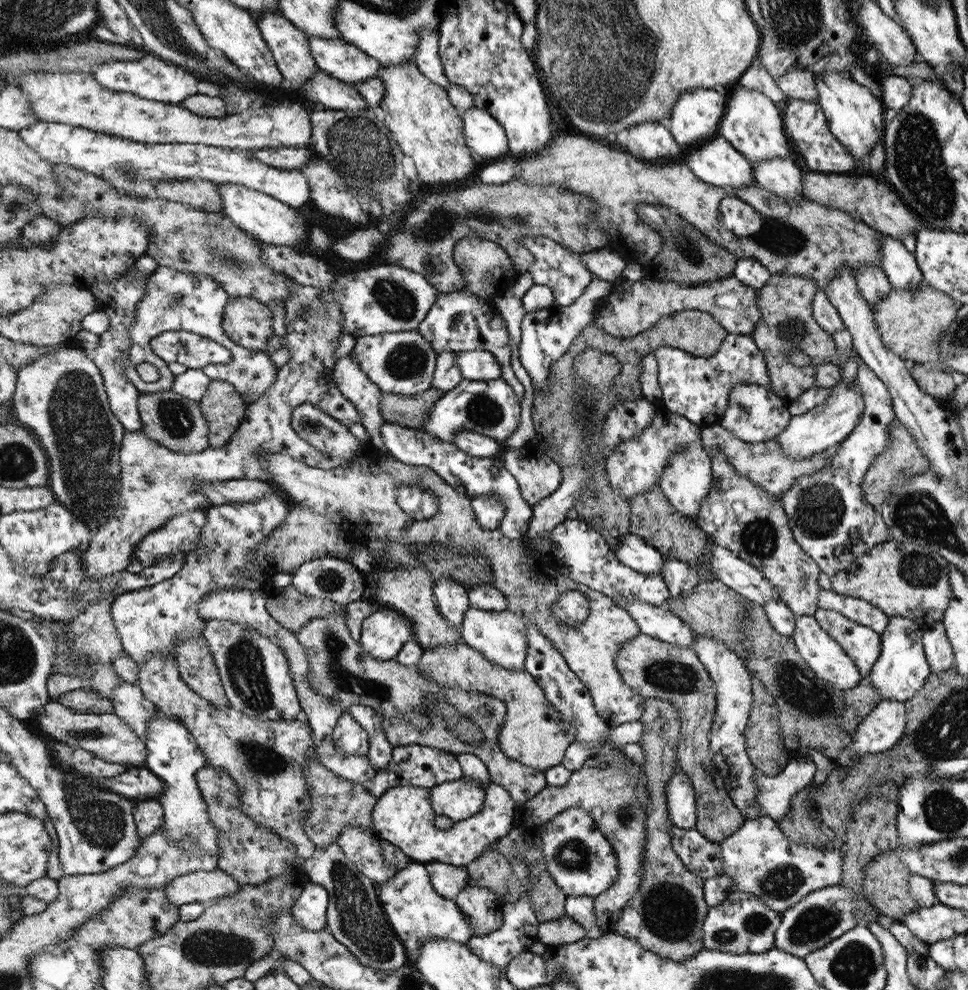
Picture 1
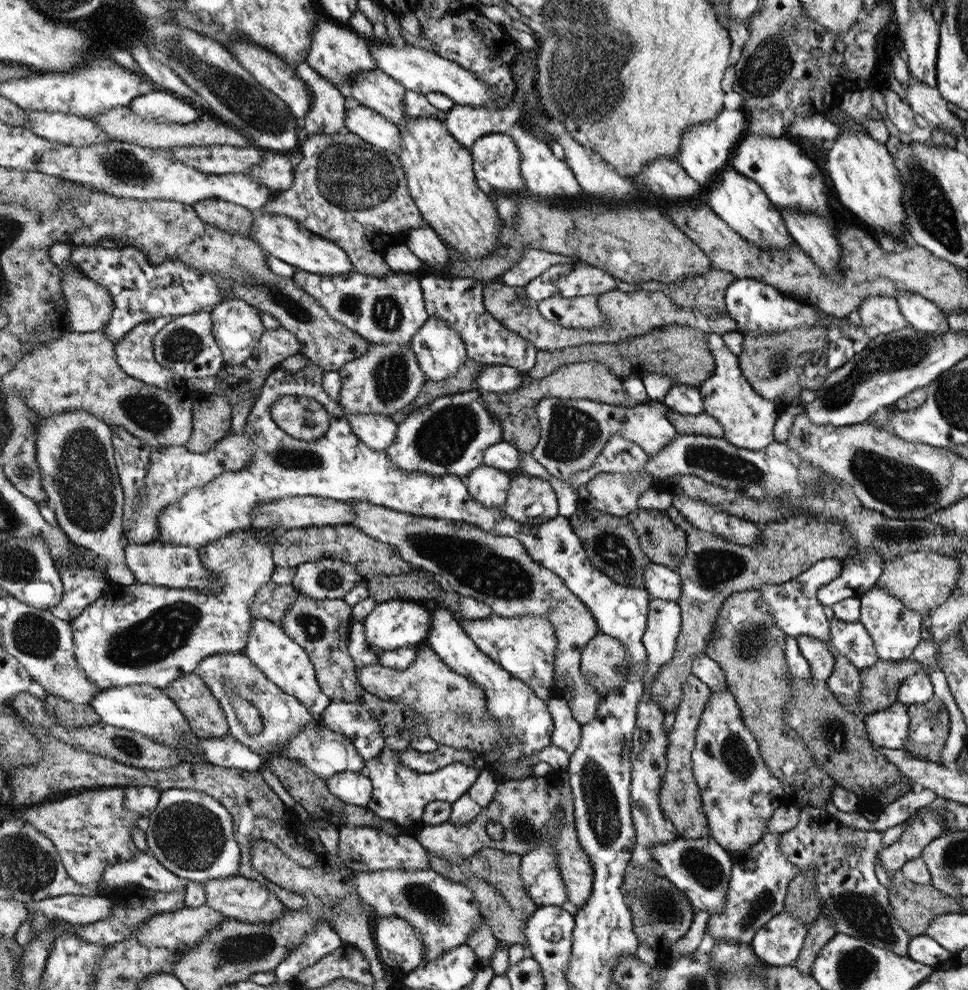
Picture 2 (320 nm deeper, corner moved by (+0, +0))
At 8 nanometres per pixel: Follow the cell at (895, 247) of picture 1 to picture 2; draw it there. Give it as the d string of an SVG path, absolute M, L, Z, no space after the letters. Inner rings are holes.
M905 292L896 298L903 315L916 330L942 335L950 329L950 322L943 310L926 296L918 292Z

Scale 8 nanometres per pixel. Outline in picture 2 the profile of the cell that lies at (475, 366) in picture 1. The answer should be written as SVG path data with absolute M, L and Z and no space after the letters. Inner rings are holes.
M486 364L479 372L477 383L482 392L512 393L523 383L524 373L512 365Z

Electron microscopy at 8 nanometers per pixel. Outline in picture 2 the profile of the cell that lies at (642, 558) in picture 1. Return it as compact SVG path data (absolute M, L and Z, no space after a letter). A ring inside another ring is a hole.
M650 561L645 568L645 588L653 599L679 603L683 593L682 577L677 570Z

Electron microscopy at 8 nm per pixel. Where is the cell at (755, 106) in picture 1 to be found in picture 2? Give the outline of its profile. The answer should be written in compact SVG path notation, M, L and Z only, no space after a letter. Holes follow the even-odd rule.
M748 130L748 136L740 141L735 156L732 156L731 166L738 169L743 176L758 182L777 209L799 208L799 210L809 210L826 216L828 214L828 194L826 194L824 174L810 158L806 158L800 152L796 144L788 142L788 139L787 134L783 137L768 135L760 137L760 134Z

